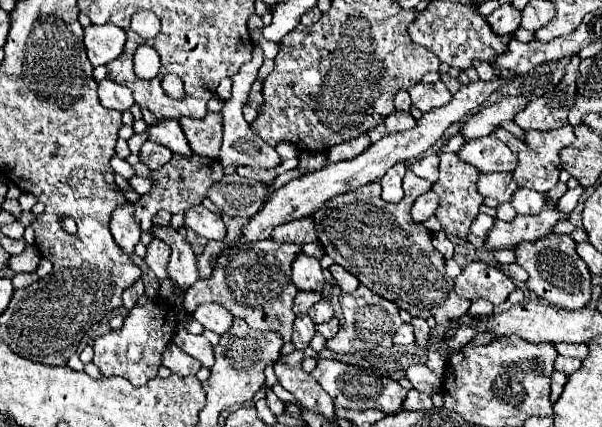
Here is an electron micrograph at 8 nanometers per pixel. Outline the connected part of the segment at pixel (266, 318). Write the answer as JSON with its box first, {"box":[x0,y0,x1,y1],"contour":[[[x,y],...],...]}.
{"box":[183,240,301,342],"contour":[[[277,240],[241,244],[239,248],[233,248],[219,258],[219,264],[215,266],[211,278],[197,280],[189,288],[183,300],[183,308],[191,314],[203,302],[217,302],[223,304],[235,318],[245,320],[251,328],[263,332],[277,332],[283,336],[285,342],[289,342],[295,320],[291,306],[297,294],[291,284],[291,264],[299,252],[301,248],[297,244],[281,244]]]}

